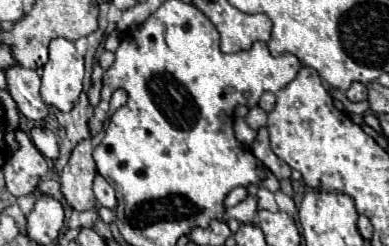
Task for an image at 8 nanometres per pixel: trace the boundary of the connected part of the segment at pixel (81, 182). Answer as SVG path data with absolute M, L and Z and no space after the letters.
M103 132L75 146L67 166L61 172L61 192L73 210L91 210L97 206L91 184L97 174L93 150L103 140Z

